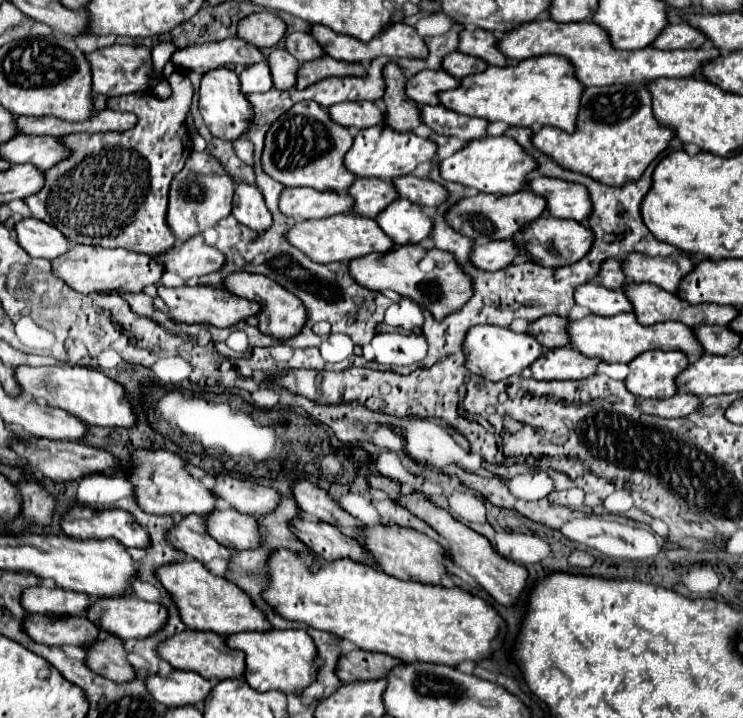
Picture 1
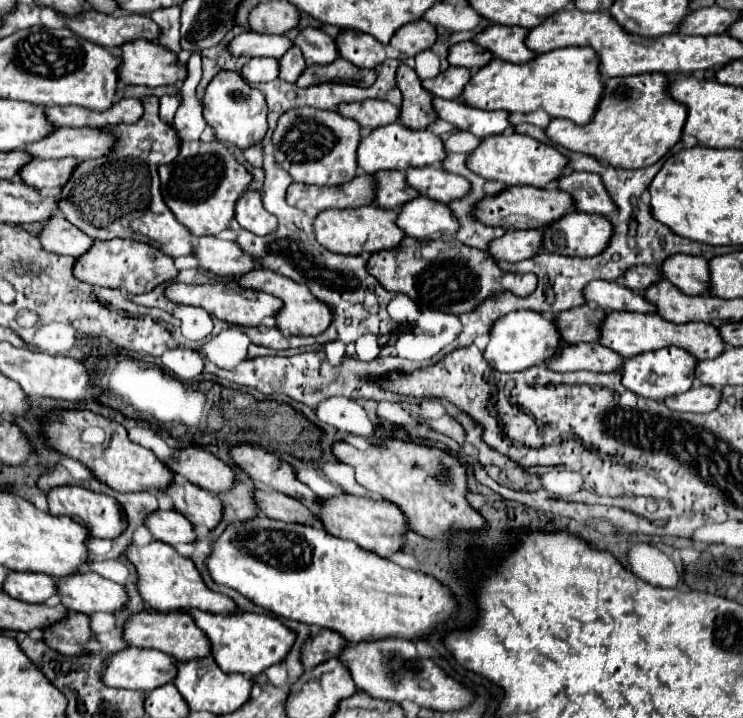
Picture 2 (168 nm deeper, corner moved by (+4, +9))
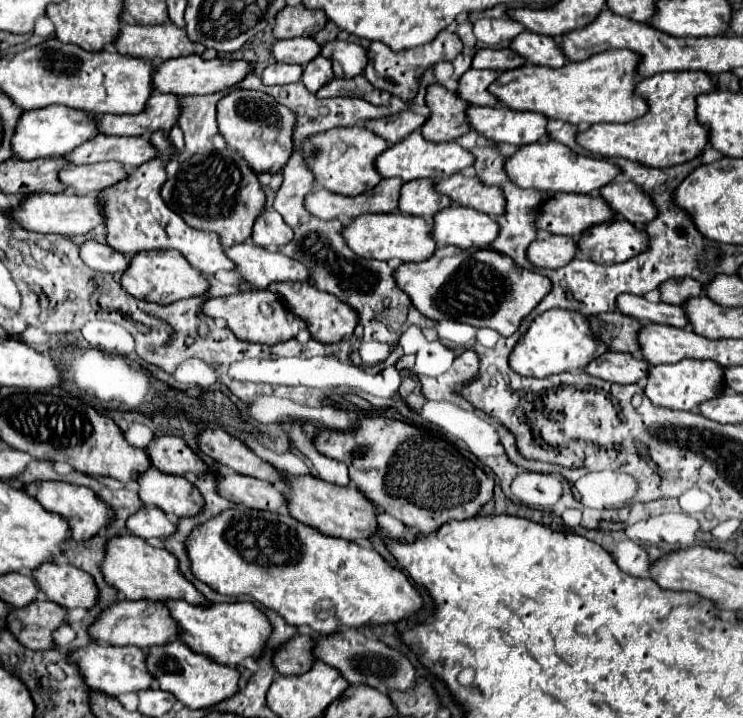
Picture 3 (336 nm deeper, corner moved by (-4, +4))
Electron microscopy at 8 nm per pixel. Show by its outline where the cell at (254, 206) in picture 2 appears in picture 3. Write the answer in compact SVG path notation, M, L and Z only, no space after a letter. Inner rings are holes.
M262 210L254 222L252 240L262 248L276 248L292 240L292 228L276 210Z

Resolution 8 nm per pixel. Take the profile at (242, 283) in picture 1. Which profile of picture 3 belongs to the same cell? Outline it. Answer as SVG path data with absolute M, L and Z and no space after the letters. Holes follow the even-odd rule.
M274 282L270 284L266 290L278 294L282 300L286 300L286 304L290 306L290 310L302 318L308 326L308 332L312 334L314 340L318 342L326 342L326 344L332 344L332 342L338 342L346 336L350 336L358 324L358 314L354 308L350 308L348 304L340 302L336 296L328 294L328 292L320 292L316 290L312 284L308 282Z

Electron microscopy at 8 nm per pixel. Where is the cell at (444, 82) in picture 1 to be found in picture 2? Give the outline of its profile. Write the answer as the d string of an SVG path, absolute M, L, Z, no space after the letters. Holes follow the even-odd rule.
M450 67L450 69L442 71L436 79L426 79L422 83L436 97L442 97L442 99L460 99L460 95L462 95L466 83L470 81L470 77L472 77L470 69Z

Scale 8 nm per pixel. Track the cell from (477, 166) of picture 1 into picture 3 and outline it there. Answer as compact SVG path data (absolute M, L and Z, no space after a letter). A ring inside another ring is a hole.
M548 140L548 142L536 142L526 144L518 148L510 158L504 162L504 170L508 178L520 186L520 188L534 188L540 192L556 194L556 192L574 192L574 194L590 194L608 182L612 182L620 172L618 166L598 160L584 154L574 154L568 146Z

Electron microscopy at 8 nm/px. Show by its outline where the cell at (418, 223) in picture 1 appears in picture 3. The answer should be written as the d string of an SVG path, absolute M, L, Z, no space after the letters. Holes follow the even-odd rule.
M450 204L434 216L430 234L438 246L454 244L458 248L486 248L496 238L498 224L492 216Z

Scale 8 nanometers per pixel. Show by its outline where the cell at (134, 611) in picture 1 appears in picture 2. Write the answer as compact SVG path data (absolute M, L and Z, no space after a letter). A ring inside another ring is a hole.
M74 573L56 579L58 597L68 611L114 613L126 603L126 589L120 583L108 581L98 573Z

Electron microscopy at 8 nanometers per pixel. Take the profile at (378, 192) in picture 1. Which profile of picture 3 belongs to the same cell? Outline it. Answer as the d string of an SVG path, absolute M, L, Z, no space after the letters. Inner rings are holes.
M410 180L400 188L400 212L414 214L422 218L432 218L442 208L450 206L452 200L444 194L438 194L432 186L432 180Z

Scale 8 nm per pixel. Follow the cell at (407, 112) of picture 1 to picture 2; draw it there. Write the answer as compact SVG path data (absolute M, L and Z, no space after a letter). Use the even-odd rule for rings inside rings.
M400 65L396 79L398 79L398 87L404 95L400 121L410 129L430 127L438 119L434 105L432 105L434 95L430 95L430 91L424 91L422 79L416 75L414 69L410 69L406 65Z

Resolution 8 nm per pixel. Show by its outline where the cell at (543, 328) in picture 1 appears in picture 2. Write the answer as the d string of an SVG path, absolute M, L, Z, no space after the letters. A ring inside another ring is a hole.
M588 305L574 307L570 311L562 311L556 317L558 331L564 339L564 343L574 345L574 343L590 343L598 341L598 327L602 325L602 319L606 319L606 311L594 311L590 313Z

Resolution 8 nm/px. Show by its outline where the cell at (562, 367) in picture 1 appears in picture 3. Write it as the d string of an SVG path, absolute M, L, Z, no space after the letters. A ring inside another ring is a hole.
M604 352L594 358L586 368L588 376L596 376L608 382L618 384L634 384L646 376L646 362L634 358L632 354L622 352Z

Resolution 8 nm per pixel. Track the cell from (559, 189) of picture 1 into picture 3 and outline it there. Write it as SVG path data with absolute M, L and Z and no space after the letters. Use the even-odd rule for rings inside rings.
M616 180L598 190L598 196L624 220L646 226L654 216L656 208L650 204L650 196L642 192L634 182Z

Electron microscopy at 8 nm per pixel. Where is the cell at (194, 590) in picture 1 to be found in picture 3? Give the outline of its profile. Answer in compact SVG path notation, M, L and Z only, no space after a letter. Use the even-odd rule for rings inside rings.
M122 534L108 542L102 572L106 582L116 586L126 600L186 600L188 604L210 604L204 594L198 592L190 580L184 578L178 568L178 558L174 554L170 554L166 548L156 548L132 534Z

